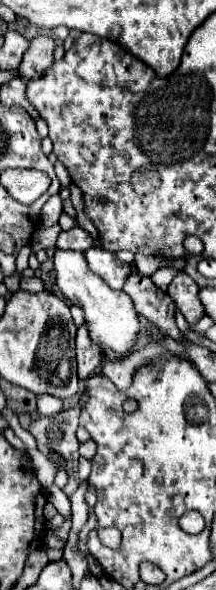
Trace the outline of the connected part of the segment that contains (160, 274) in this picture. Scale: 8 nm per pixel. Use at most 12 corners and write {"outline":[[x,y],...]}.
{"outline":[[172,267],[158,269],[152,276],[153,283],[162,291],[179,273]]}

